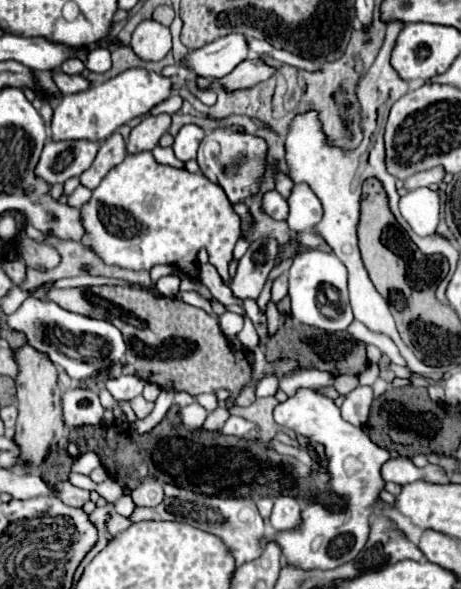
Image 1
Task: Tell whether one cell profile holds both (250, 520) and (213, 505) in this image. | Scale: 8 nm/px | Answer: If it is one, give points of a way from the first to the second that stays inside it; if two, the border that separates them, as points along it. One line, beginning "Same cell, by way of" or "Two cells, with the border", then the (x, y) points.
Same cell, by way of (245, 508), (222, 503)

